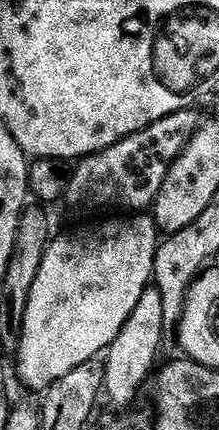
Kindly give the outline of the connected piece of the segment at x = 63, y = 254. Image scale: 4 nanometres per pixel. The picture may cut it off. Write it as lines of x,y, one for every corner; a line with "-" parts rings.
131,214
123,219
127,220
105,221
99,228
99,236
95,232
83,232
80,236
56,235
51,243
47,245
45,258
41,258
41,270
37,270
37,278
33,281
33,290
29,290
29,302
25,306
25,322
21,330
17,353
19,376
29,387
46,390
50,388
53,382
65,378
65,374
69,374
69,370
81,366
81,362
89,362
96,359
100,354
106,353
107,347
113,342
113,338
117,338
117,334
121,334
121,326
125,326
129,314
133,314
133,309
137,306
137,301
141,298
141,294
145,294
145,290
152,287
155,275
155,255
161,243
161,233
155,227
154,219
150,215

